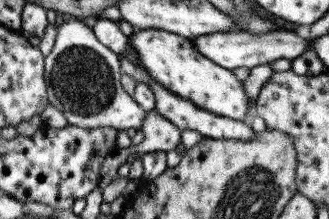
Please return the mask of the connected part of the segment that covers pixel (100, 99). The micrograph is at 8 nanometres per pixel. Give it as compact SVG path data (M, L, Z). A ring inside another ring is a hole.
M67 18L64 24L59 25L52 51L44 60L44 78L48 85L48 101L57 110L63 112L68 124L85 128L85 130L105 127L119 131L131 127L141 128L147 111L143 110L132 95L120 85L123 75L119 67L119 58L118 54L97 40L90 22Z

